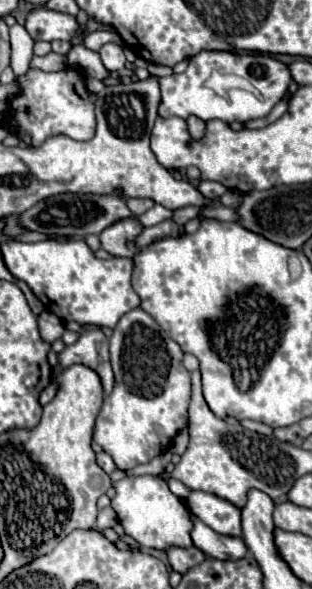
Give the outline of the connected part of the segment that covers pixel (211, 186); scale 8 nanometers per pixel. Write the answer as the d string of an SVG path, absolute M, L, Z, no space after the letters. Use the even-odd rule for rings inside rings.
M201 180L199 182L199 192L203 194L203 196L207 196L207 198L219 198L223 192L225 192L227 188L223 186L223 184L219 184L219 182L209 182L209 180Z

